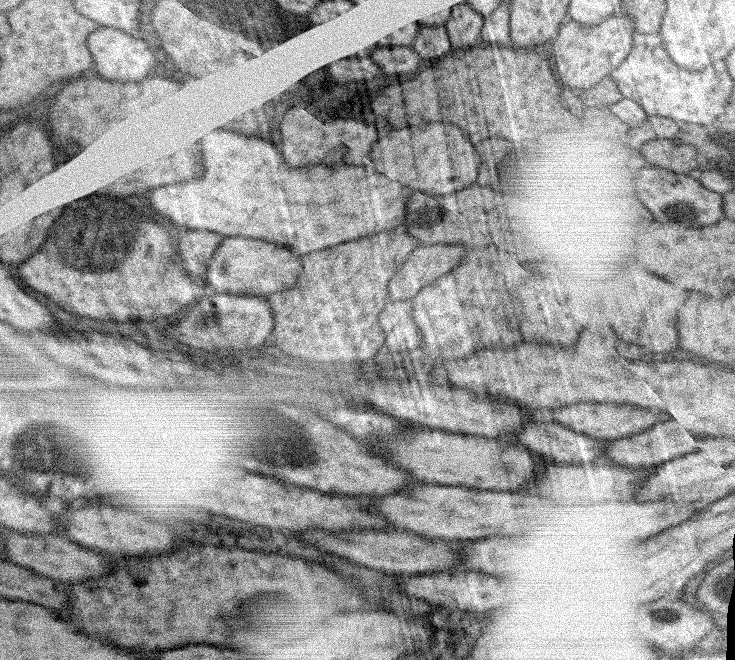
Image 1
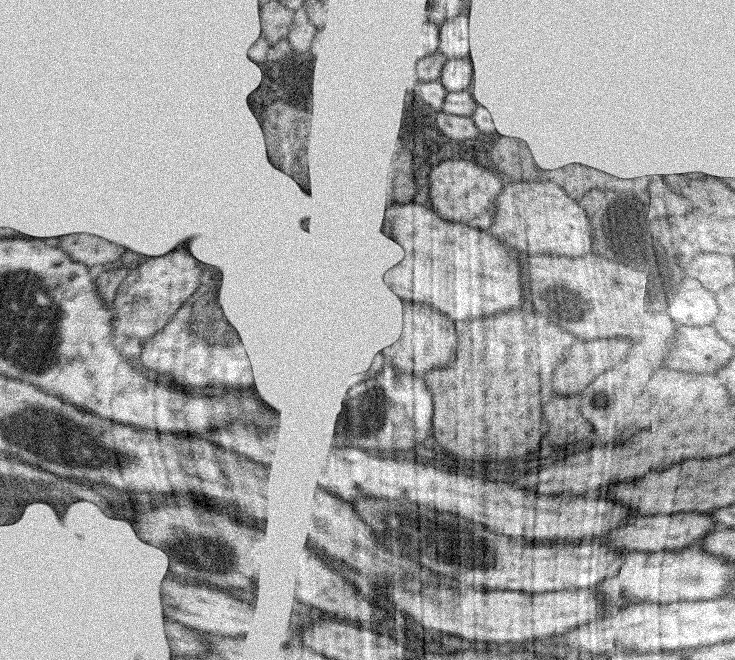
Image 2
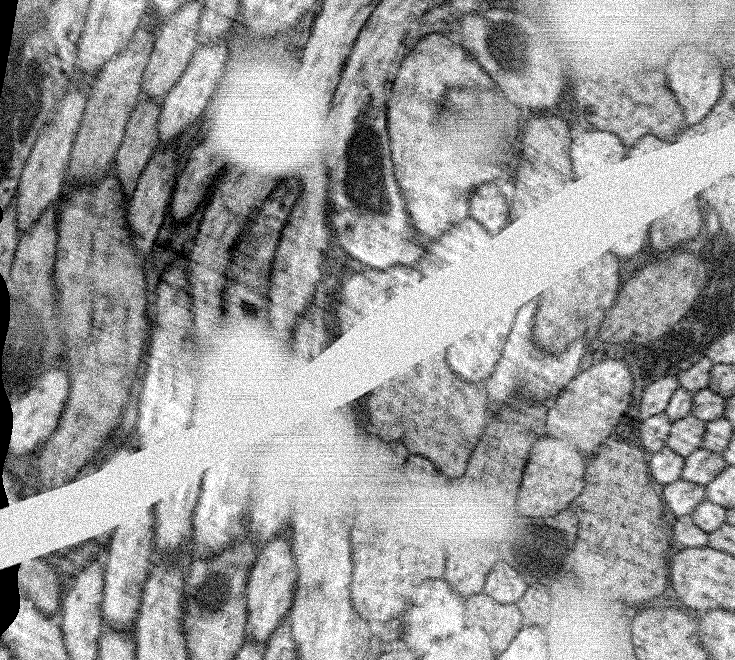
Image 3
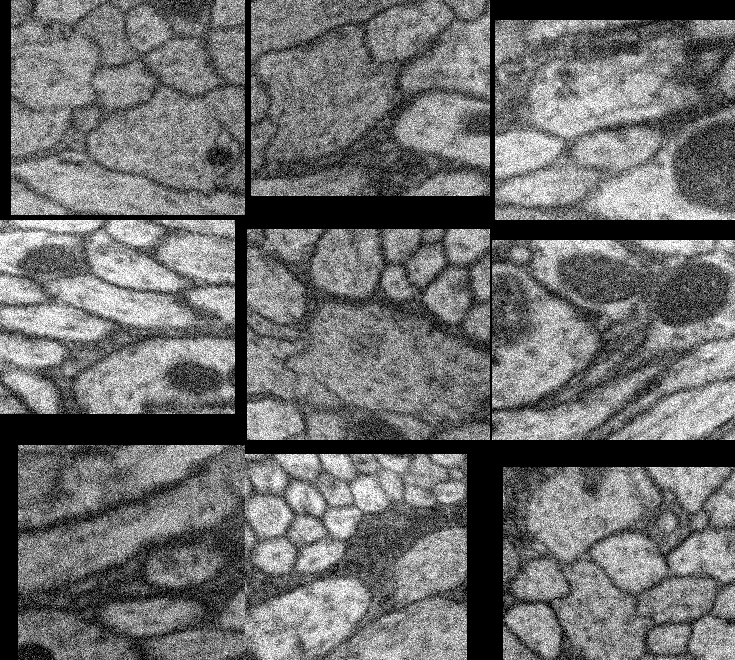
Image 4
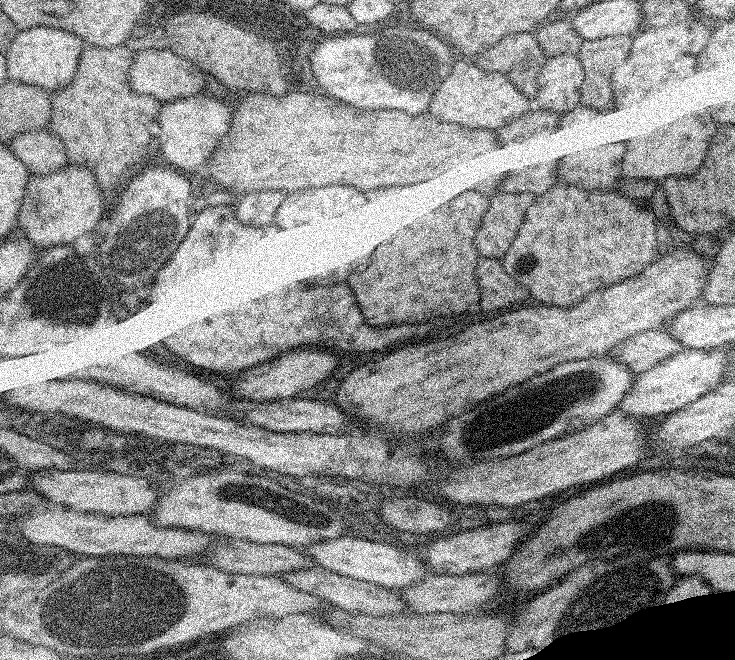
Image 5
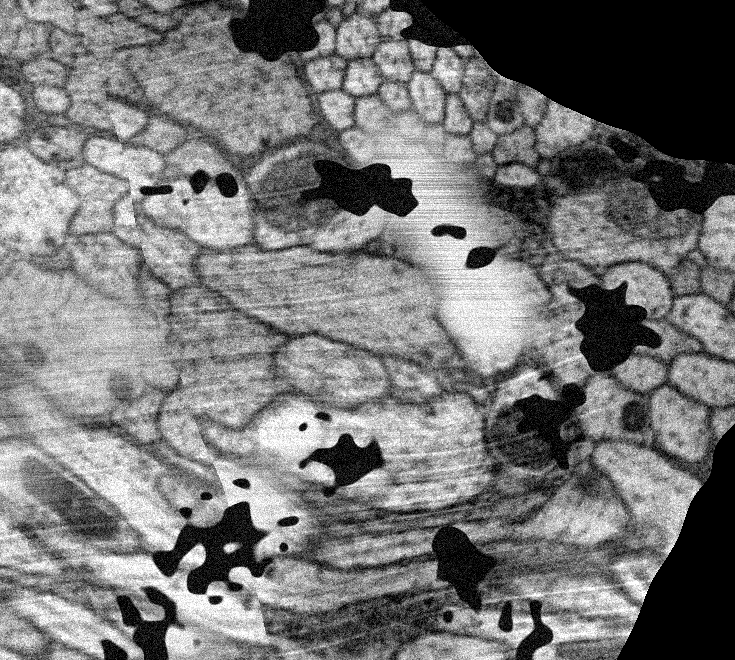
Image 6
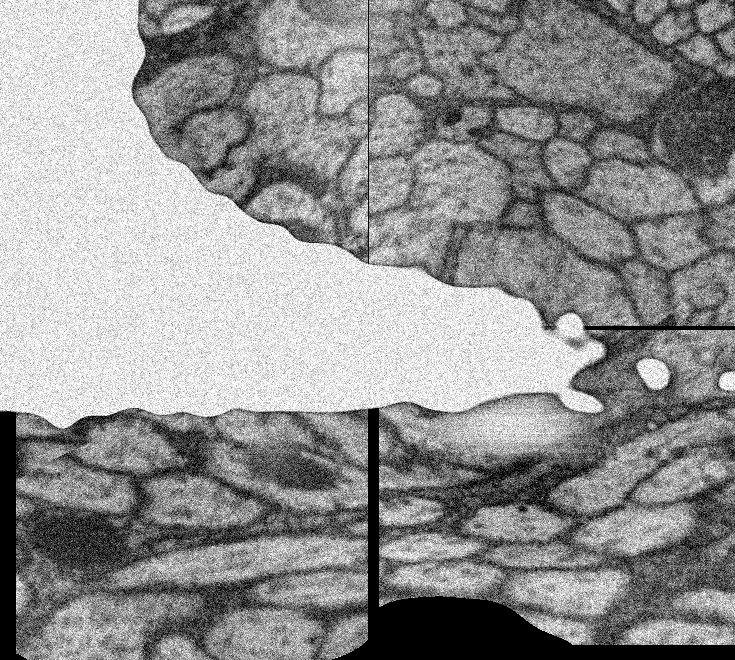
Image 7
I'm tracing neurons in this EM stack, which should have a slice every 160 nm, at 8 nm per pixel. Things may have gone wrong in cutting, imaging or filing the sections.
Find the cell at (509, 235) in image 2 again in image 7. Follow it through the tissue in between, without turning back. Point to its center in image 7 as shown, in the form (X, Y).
(623, 189)

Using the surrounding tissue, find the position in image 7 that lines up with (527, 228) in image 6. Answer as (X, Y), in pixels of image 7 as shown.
(231, 62)

